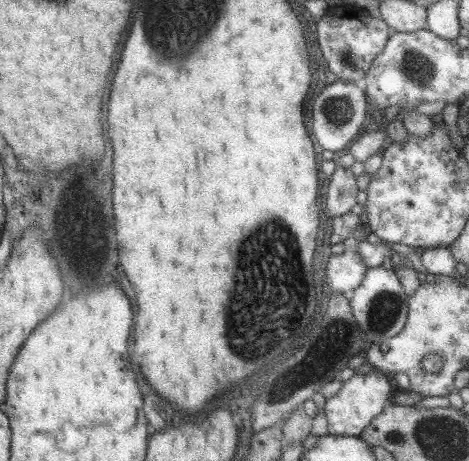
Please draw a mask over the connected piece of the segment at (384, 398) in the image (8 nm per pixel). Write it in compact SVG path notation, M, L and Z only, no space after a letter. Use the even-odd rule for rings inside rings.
M373 369L369 375L354 374L343 382L339 391L333 397L326 399L325 407L323 407L328 435L358 437L371 420L389 405L391 383L388 376Z

